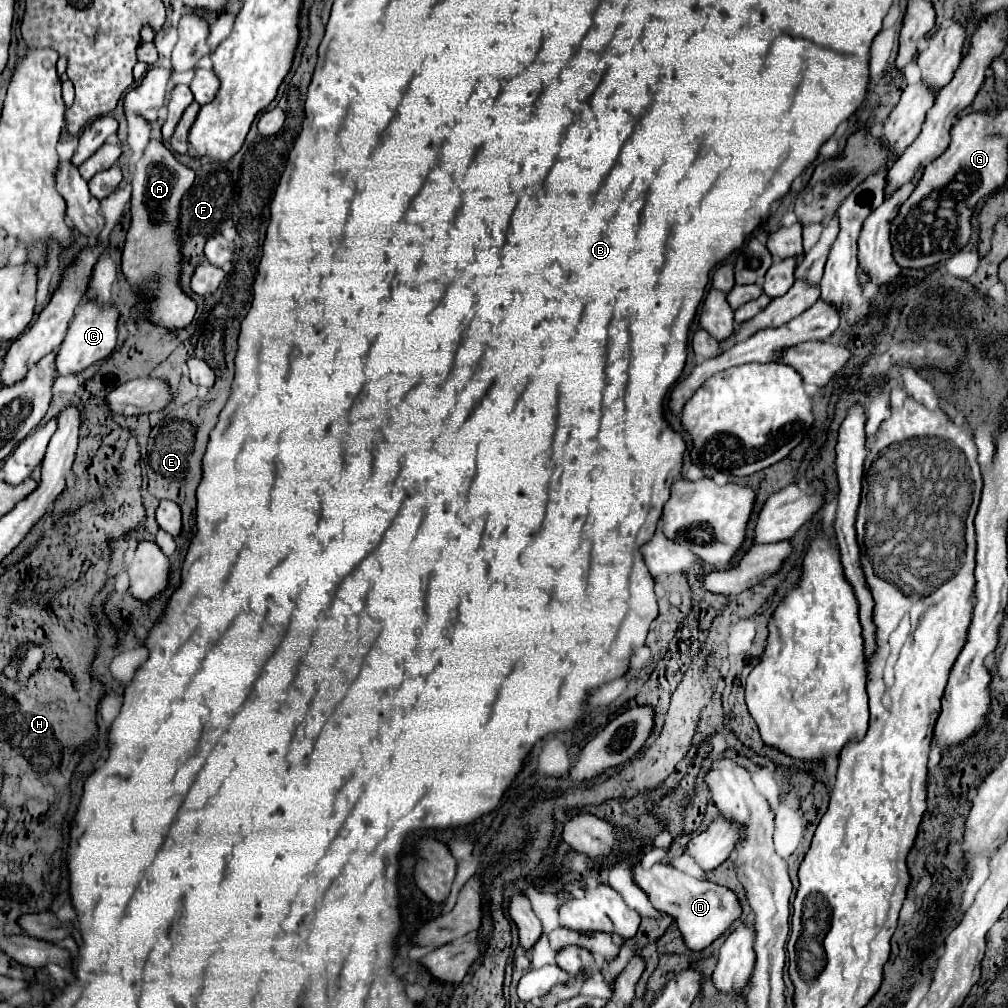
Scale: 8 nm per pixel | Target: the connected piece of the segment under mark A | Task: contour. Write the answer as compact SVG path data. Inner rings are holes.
M149 140L143 156L135 164L133 172L133 198L131 198L131 228L127 232L127 242L123 250L123 274L129 280L129 284L139 284L143 288L149 288L147 284L151 282L153 288L153 298L149 300L151 306L151 320L159 326L165 328L185 328L195 314L195 302L183 294L181 286L177 284L179 278L179 236L177 236L177 226L179 226L179 200L181 196L191 188L195 180L195 172L175 160L171 150L159 142L159 140Z

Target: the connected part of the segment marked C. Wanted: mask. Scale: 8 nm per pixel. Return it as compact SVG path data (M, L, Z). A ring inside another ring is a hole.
M85 302L77 308L75 318L67 330L65 340L61 342L57 356L55 356L55 378L63 378L67 374L79 374L81 370L87 370L97 360L107 358L117 342L117 318L119 312L115 308L101 310L95 302Z

